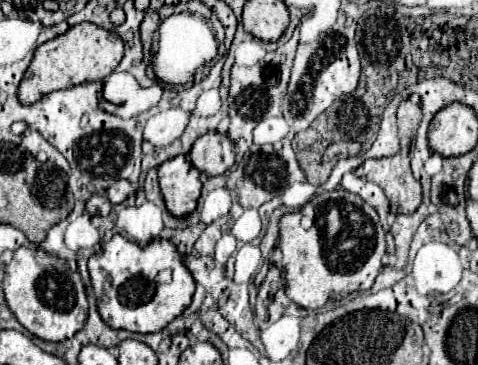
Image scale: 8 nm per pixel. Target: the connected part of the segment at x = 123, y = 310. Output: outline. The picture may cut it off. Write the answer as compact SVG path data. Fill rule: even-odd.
M116 234L88 260L88 270L102 320L110 328L138 334L160 332L164 326L168 326L190 306L196 288L192 274L182 264L178 248L170 240L154 240L148 246L140 246ZM162 270L172 272L170 284L156 282L156 276Z

